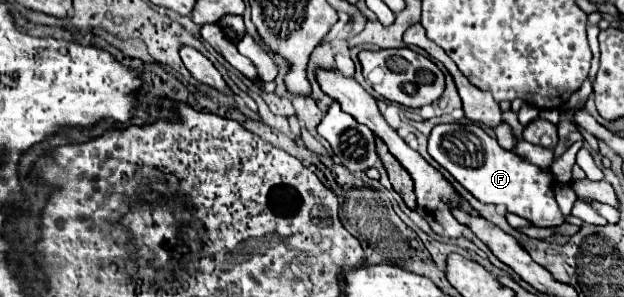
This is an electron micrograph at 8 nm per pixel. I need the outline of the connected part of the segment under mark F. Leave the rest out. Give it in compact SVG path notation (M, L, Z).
M438 124L430 136L428 136L428 154L442 166L446 168L466 190L470 190L480 202L486 204L504 204L508 208L508 212L514 212L518 216L528 218L534 226L558 226L564 222L564 216L554 200L554 192L552 192L552 182L550 178L534 164L530 164L528 160L520 158L516 152L512 150L504 150L496 138L488 136L480 126L476 124Z

